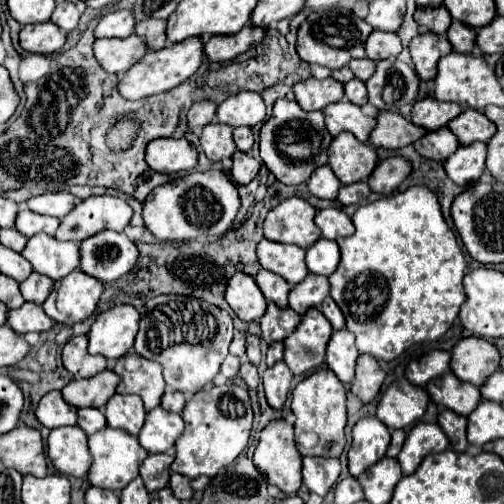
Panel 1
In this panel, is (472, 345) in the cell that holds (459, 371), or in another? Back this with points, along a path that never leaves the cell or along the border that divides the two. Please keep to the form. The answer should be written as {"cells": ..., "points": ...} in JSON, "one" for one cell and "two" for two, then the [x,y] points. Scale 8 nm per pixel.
{"cells":"one","points":[[466,375]]}

